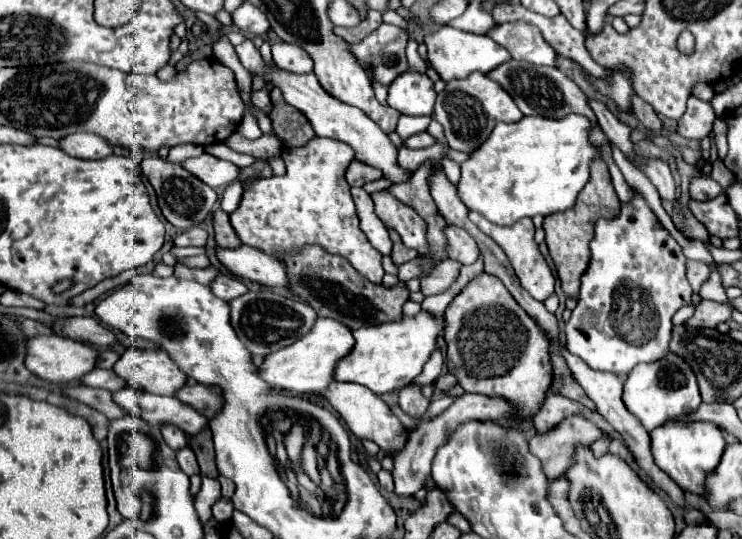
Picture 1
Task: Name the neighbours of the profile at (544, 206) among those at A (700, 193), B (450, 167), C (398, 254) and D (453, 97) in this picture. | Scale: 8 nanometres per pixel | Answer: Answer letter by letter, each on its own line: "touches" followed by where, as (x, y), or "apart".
A: apart
B: touches (460, 174)
C: apart
D: touches (493, 129)

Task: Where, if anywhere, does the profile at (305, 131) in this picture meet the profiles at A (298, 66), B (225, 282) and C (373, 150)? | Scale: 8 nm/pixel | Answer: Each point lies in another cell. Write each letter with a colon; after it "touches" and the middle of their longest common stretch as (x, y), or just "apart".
A: apart
B: apart
C: touches (298, 109)

